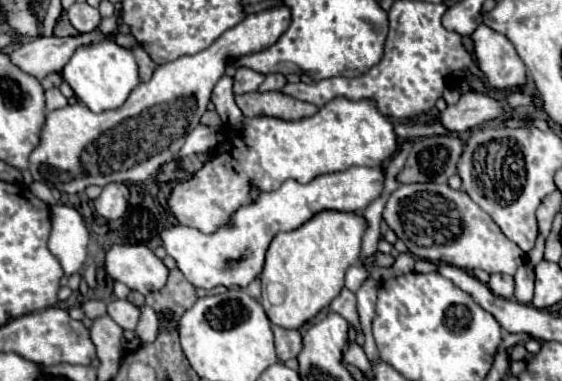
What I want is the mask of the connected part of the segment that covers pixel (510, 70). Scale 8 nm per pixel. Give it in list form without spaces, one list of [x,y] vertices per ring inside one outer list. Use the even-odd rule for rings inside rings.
[[[479,26],[471,38],[475,42],[477,64],[491,86],[499,90],[515,90],[525,84],[525,64],[503,34]]]

